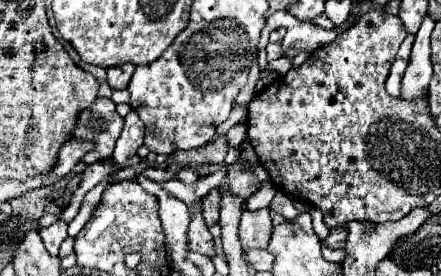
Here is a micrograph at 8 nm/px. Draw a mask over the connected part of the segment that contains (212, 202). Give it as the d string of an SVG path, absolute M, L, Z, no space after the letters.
M211 189L205 197L203 197L203 219L209 225L213 225L219 219L219 189Z

